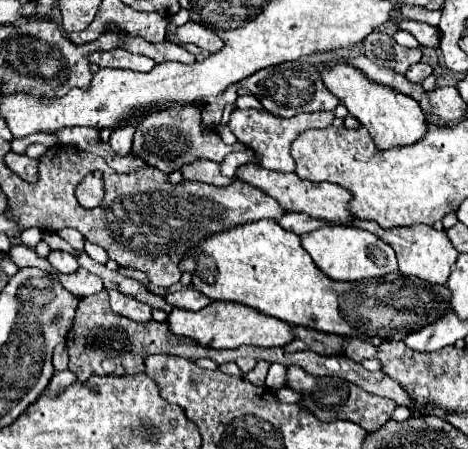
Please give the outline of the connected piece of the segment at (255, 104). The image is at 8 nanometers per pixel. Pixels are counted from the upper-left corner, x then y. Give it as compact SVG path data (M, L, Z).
M252 94L238 96L235 105L237 108L240 109L249 109L249 108L255 108L259 110L263 109L259 100L257 100L257 98L255 98L255 96L253 96Z

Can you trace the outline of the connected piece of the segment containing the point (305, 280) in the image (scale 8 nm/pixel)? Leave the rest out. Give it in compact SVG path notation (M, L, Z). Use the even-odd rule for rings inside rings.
M261 220L253 224L247 222L245 226L221 230L221 234L205 238L205 242L199 242L195 250L189 250L189 254L181 258L181 272L191 272L193 288L207 294L211 300L239 302L295 326L309 326L321 332L361 338L375 346L389 338L403 340L407 334L421 330L423 326L441 318L451 306L451 290L447 286L429 284L419 278L407 278L399 272L361 282L335 282L315 266L311 256L303 250L299 236L281 228L275 220Z

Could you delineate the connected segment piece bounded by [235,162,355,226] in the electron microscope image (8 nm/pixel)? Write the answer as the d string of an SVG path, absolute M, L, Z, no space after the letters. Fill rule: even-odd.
M247 162L243 166L239 166L237 174L235 174L239 180L247 182L247 184L253 184L255 188L263 190L265 194L269 194L271 198L275 198L281 206L285 206L287 212L305 212L313 218L325 218L327 222L333 222L333 224L345 224L349 226L353 222L353 214L349 210L349 200L351 200L351 194L343 188L343 186L337 186L333 182L321 182L321 184L313 184L309 180L303 180L299 178L297 174L281 174L281 172L271 172L267 168L261 168L257 162Z

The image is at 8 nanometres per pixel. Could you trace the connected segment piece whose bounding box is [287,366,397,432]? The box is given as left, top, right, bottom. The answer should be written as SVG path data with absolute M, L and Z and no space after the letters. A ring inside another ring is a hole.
M289 366L287 372L289 372L287 386L301 392L303 404L323 422L331 422L335 418L345 418L345 420L351 420L351 422L363 426L367 432L375 432L391 418L391 412L397 408L397 404L393 400L369 394L369 392L361 390L359 386L345 382L343 378L335 378L335 376L317 378L317 376L305 374L305 370L301 370L301 366Z

